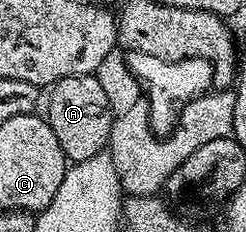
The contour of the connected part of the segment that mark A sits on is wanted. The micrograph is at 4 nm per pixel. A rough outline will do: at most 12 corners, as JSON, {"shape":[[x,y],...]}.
{"shape":[[97,76],[56,81],[47,120],[66,158],[106,152],[115,114]]}

